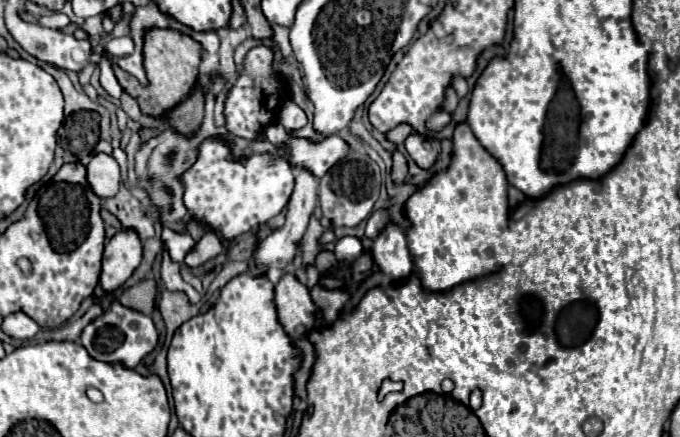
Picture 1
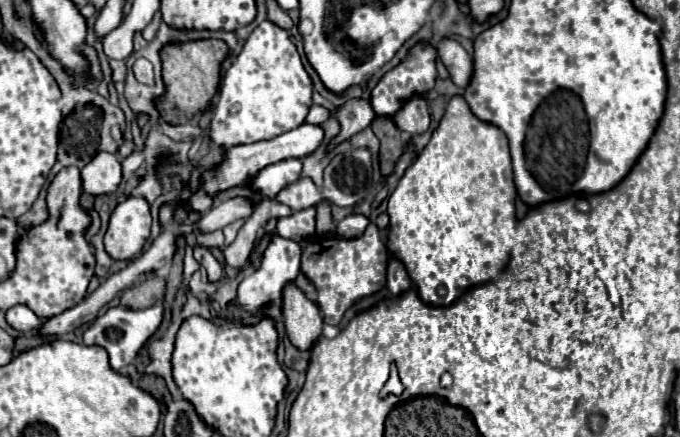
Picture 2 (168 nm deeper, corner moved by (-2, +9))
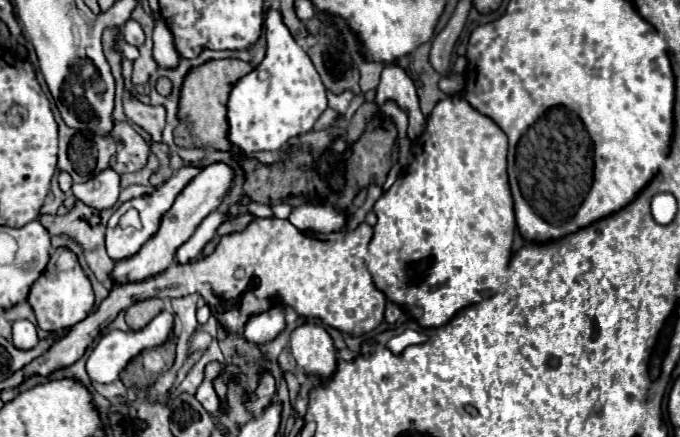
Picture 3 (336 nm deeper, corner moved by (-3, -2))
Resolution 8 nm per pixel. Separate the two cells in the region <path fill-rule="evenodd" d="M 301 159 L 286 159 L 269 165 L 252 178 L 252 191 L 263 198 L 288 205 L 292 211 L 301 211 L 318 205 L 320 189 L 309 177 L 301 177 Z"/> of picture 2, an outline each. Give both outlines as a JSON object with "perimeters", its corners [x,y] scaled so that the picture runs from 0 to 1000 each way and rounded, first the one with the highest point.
{"perimeters":[[[[421,364],[396,378],[371,407],[371,437],[387,453],[404,453],[404,446],[440,410],[446,387],[443,364]]],[[[443,405],[416,428],[401,458],[424,469],[429,483],[443,483],[471,465],[471,432],[463,426],[457,407]]]]}

